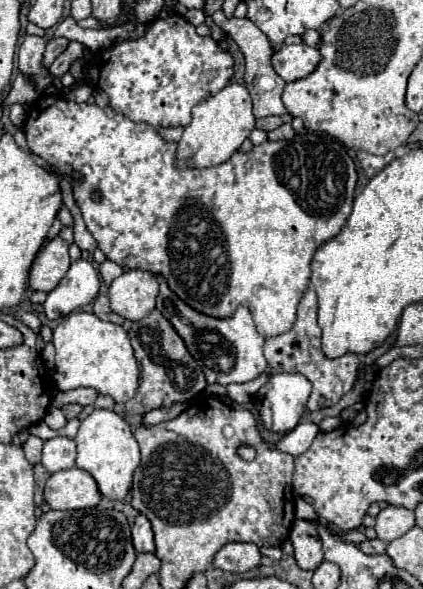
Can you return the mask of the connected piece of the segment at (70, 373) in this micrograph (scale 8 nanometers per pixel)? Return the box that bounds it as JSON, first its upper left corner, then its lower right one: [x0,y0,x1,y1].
[54,312,140,404]

